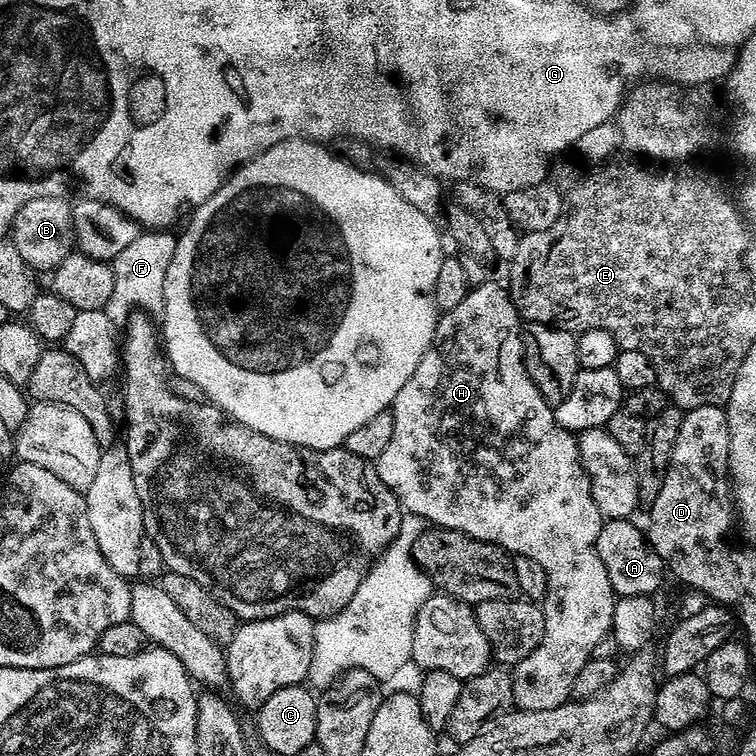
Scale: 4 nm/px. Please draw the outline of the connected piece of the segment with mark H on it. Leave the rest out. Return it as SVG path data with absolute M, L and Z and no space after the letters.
M485 282L466 294L454 310L443 313L436 321L436 333L432 344L426 350L422 362L410 374L406 386L398 390L390 409L394 418L394 434L386 450L382 450L380 457L374 461L375 475L380 477L380 482L388 488L388 491L396 495L397 505L424 520L429 520L429 525L441 530L464 532L471 540L483 540L492 546L499 546L503 551L513 557L525 556L534 558L542 570L546 570L548 579L548 592L544 595L542 607L544 610L544 633L542 642L522 662L518 662L511 669L512 681L514 682L514 705L522 712L537 712L538 710L554 710L558 706L569 703L572 696L572 687L580 672L589 667L588 659L592 651L603 642L612 631L612 619L614 618L614 606L618 599L616 591L612 588L610 574L606 574L606 566L602 566L602 558L598 558L596 539L606 523L606 517L598 510L598 506L592 497L592 480L588 477L588 469L584 467L582 453L576 445L577 437L567 432L556 420L553 405L548 404L542 398L542 394L530 378L530 374L524 365L524 338L522 335L522 321L518 310L514 306L512 297L507 287L499 288L493 282Z

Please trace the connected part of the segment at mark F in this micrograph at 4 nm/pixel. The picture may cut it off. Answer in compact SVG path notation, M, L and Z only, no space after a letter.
M152 230L137 235L134 242L126 246L112 262L114 290L104 309L105 316L113 325L125 325L134 311L156 314L164 308L166 269L176 249L176 236L168 230Z

